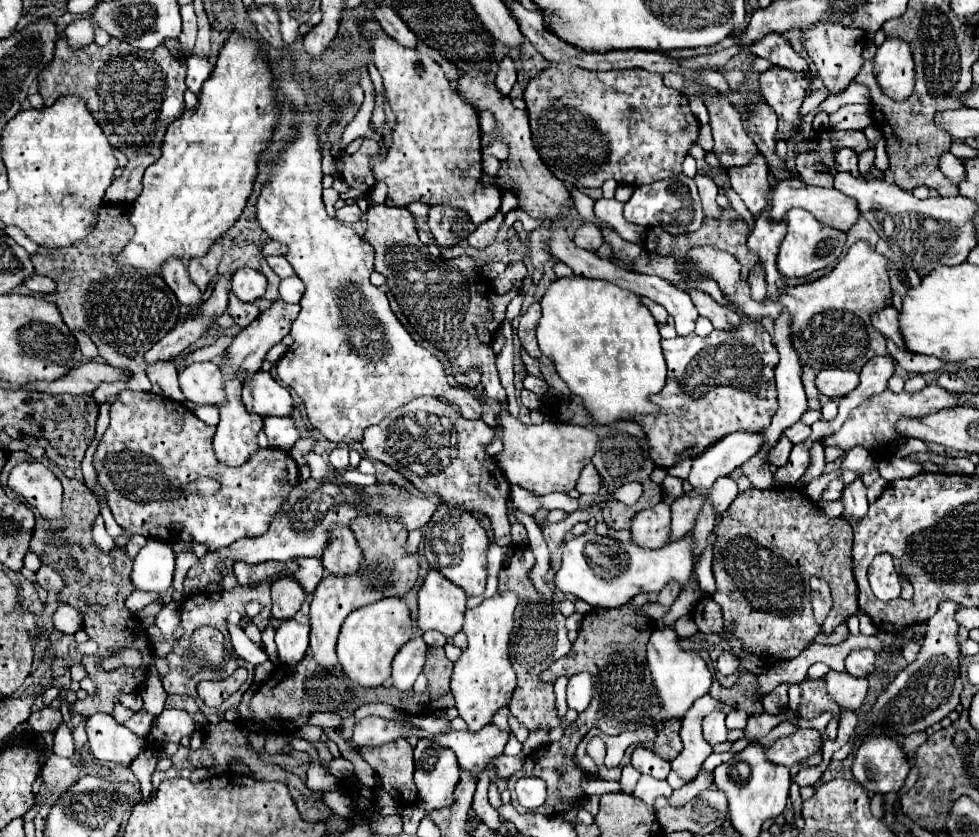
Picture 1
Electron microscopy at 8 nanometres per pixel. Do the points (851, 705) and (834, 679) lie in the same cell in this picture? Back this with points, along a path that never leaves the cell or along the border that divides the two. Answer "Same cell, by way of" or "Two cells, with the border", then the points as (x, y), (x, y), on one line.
Same cell, by way of (843, 692)

